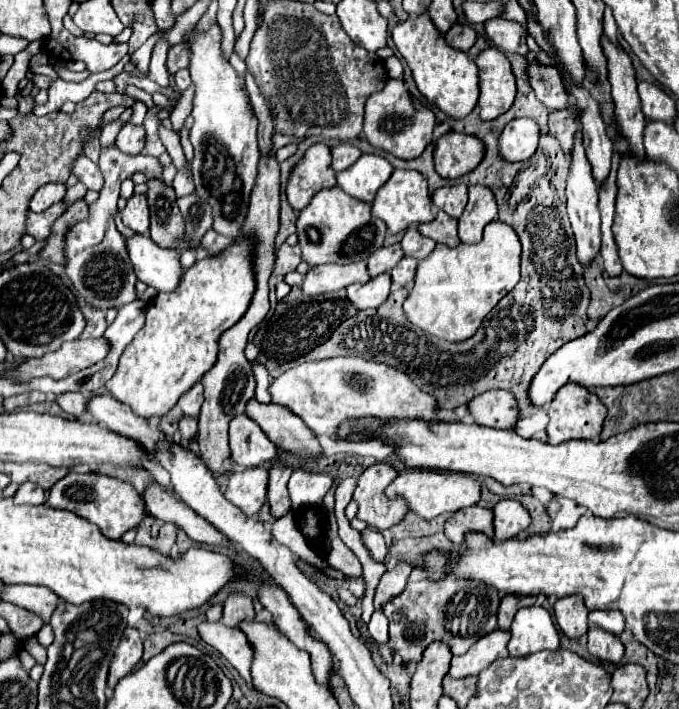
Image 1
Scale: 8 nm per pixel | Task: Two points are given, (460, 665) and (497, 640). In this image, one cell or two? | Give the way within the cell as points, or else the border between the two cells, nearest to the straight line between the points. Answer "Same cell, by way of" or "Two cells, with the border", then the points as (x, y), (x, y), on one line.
Same cell, by way of (480, 655)

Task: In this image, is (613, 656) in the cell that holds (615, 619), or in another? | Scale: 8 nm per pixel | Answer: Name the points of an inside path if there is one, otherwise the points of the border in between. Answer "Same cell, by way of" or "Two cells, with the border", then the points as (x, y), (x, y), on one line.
Two cells, with the border (588, 623), (596, 624), (597, 626), (603, 628), (603, 630), (607, 630), (607, 632), (611, 632), (611, 634), (616, 634), (619, 637)

